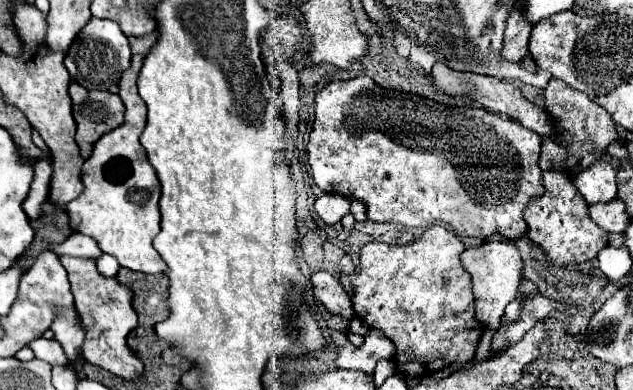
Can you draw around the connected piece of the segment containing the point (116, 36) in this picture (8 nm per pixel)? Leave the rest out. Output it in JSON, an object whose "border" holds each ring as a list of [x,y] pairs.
{"border":[[[91,17],[87,25],[79,31],[75,41],[65,53],[63,59],[65,69],[69,71],[71,79],[75,79],[85,89],[105,89],[115,91],[115,85],[121,79],[121,73],[131,65],[131,49],[125,33],[115,21]]]}

